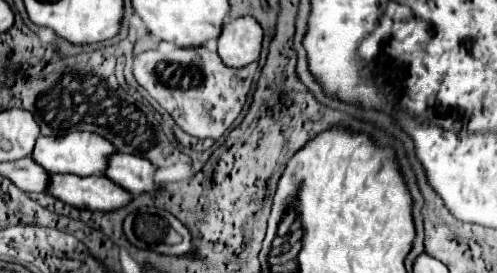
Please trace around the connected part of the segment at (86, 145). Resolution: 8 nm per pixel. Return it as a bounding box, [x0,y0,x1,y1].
[32,132,116,176]

